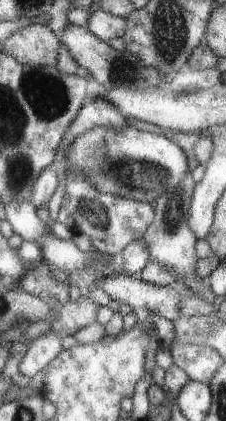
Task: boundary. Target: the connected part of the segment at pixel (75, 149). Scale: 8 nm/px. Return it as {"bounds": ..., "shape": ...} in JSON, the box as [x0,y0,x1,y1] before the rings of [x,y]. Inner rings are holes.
{"bounds":[65,126,187,203],"shape":[[[99,126],[83,132],[69,146],[65,164],[65,180],[71,174],[87,178],[103,194],[113,194],[144,203],[152,203],[155,196],[175,188],[187,174],[186,152],[169,138],[157,133],[125,126],[121,130],[111,130]]]}

